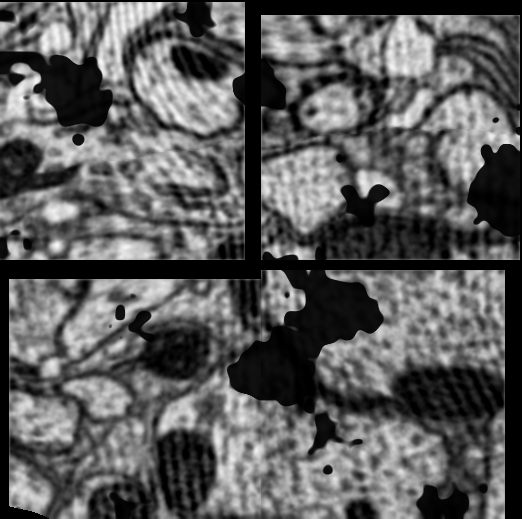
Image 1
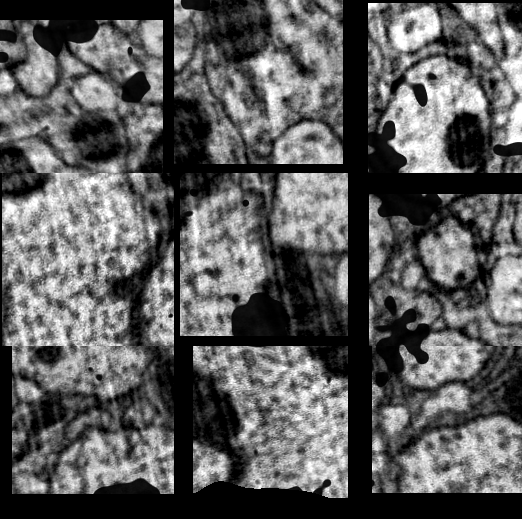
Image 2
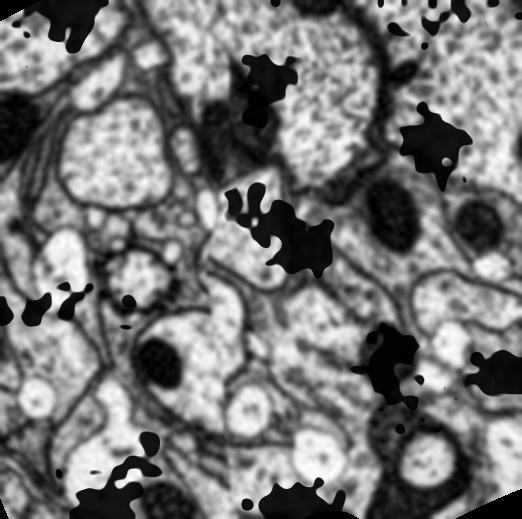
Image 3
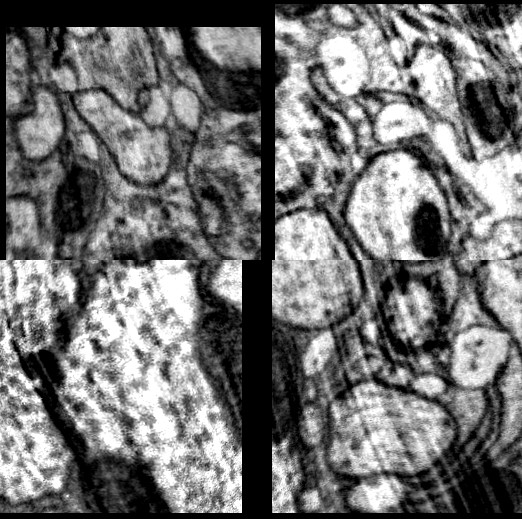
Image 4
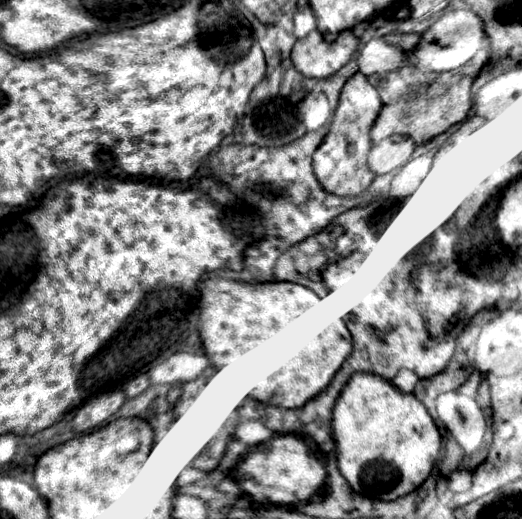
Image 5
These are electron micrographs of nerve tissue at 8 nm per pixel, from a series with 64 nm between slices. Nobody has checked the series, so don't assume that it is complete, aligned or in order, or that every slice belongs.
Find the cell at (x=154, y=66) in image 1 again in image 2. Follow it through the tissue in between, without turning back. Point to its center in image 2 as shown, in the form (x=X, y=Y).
(x=435, y=127)

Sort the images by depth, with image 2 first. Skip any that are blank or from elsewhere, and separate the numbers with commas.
2, 3, 5, 4, 1

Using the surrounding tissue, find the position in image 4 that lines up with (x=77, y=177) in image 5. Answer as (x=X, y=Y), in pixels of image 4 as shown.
(x=52, y=394)

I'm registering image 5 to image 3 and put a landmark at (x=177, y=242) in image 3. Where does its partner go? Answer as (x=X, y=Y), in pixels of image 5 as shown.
(x=230, y=425)

